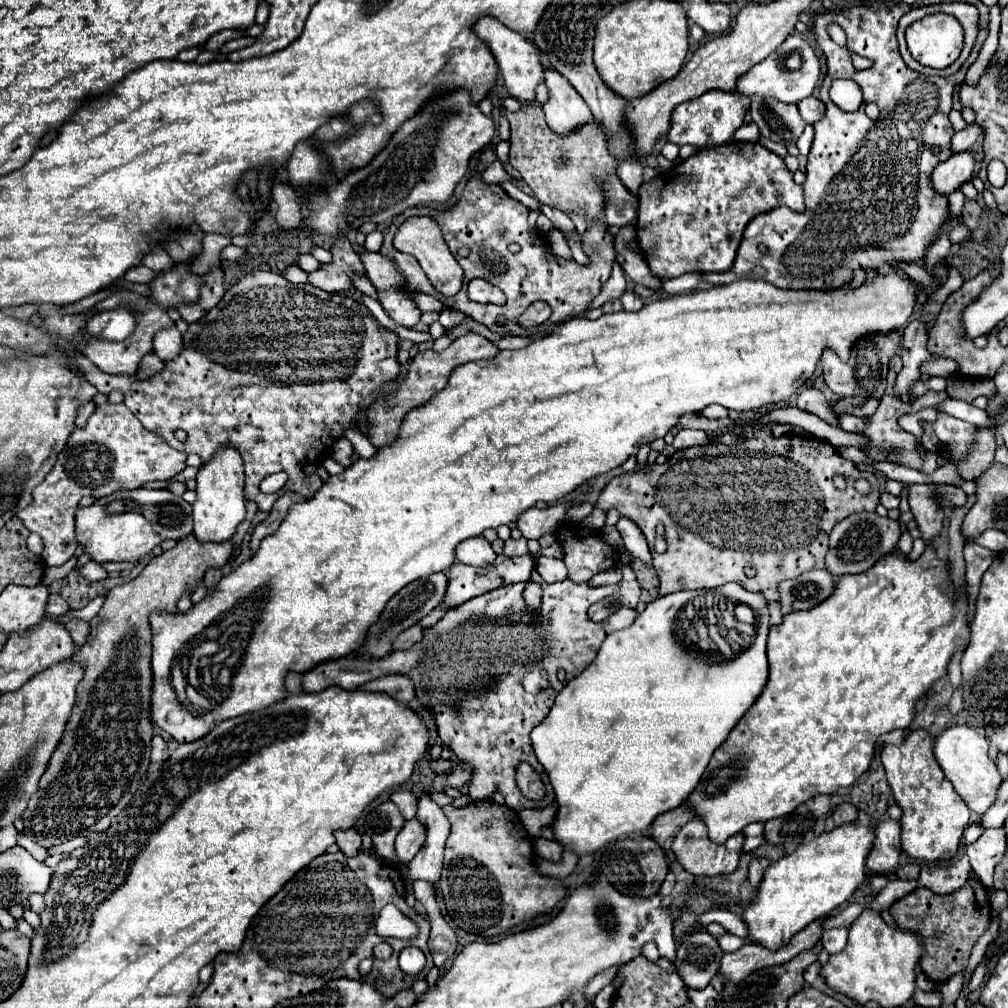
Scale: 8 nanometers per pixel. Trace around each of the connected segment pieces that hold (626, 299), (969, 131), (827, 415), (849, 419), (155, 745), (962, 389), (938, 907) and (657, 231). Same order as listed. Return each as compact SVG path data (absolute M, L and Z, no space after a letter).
M625 292L621 296L621 304L623 304L623 310L627 310L627 312L637 312L643 308L643 300L639 296L635 296L633 292Z
M973 122L973 124L967 124L963 130L957 130L953 134L953 140L951 140L951 148L953 152L961 152L961 150L969 150L973 148L973 144L977 142L977 138L983 134L983 128Z
M803 388L797 396L797 408L801 410L807 410L807 412L813 412L817 414L819 418L827 420L831 426L837 426L837 418L835 414L831 414L831 408L829 408L829 402L825 400L823 392L819 392L817 388Z
M843 414L839 418L839 424L845 432L863 432L865 430L865 420L857 420L857 416L851 416L851 414Z
M155 734L153 736L153 742L151 742L151 762L163 762L163 760L167 760L169 758L169 750L167 750L167 744L165 744L165 740L159 736L159 734Z
M957 372L947 376L947 388L945 390L951 398L965 400L965 402L971 402L977 396L993 398L993 392L997 392L993 380L989 380L989 378L965 378Z
M967 880L963 888L951 894L935 894L929 888L919 886L917 890L905 894L895 904L891 904L889 912L895 918L897 926L917 930L921 934L927 952L919 960L919 966L935 984L943 984L953 974L967 968L973 946L991 924L991 904L987 888L979 880Z
M729 142L721 146L701 148L685 162L675 166L669 174L661 174L639 190L639 216L637 216L637 244L645 262L659 280L677 278L685 272L725 272L733 266L745 226L759 212L787 206L803 212L803 188L793 182L793 172L785 166L783 158L763 148L757 142Z

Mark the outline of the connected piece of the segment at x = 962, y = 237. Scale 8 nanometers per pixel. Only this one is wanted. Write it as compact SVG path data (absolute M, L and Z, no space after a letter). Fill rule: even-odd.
M961 224L961 226L955 226L955 228L949 232L949 238L951 238L953 244L963 244L969 234L971 234L969 228L967 228L965 224Z

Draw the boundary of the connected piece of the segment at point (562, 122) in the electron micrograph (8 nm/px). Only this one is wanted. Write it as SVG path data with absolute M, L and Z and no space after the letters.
M547 66L545 84L549 90L549 100L543 104L543 112L553 132L567 134L593 118L589 106L581 100L581 94L573 90L573 86L559 72L553 72L553 68Z

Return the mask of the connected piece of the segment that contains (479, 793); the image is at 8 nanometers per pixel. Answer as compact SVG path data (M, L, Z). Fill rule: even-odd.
M535 570L531 578L543 586L543 608L537 614L525 608L525 582L509 584L451 608L443 620L431 626L423 640L409 650L395 650L391 656L381 660L339 658L317 664L313 670L301 674L303 690L321 692L333 684L345 690L355 690L383 674L403 672L415 680L419 702L435 712L437 732L445 746L453 750L461 762L473 768L473 778L469 782L471 800L487 800L493 792L501 792L505 804L515 812L525 808L543 808L553 802L553 792L547 788L547 796L543 800L527 800L515 784L515 768L525 760L545 780L543 766L533 754L529 732L543 722L563 688L563 682L557 680L557 670L563 668L569 678L579 676L581 670L593 662L609 632L631 626L637 612L621 606L621 614L611 614L607 620L595 624L587 618L587 608L613 596L619 584L601 588L575 584L571 580L547 584ZM457 684L475 684L459 704Z

